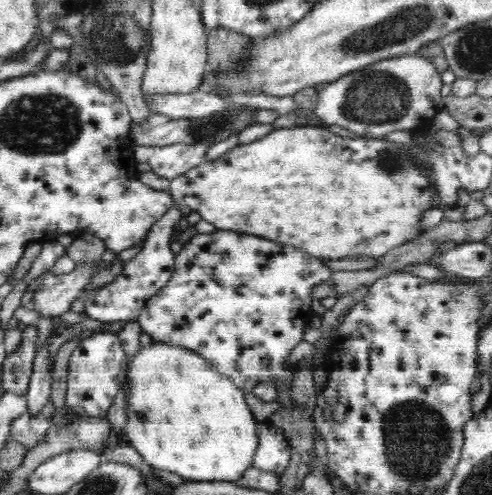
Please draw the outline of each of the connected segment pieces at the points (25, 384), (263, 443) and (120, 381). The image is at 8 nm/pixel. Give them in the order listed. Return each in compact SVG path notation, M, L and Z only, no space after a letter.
M26 324L26 329L21 332L20 345L14 352L6 355L1 372L6 393L27 394L33 373L37 338L38 328Z
M271 422L258 423L259 445L252 467L276 476L284 474L291 460L289 442Z
M97 332L80 341L79 346L72 352L68 364L66 405L76 413L76 416L105 419L106 414L120 389L124 387L129 358L121 345L116 333Z

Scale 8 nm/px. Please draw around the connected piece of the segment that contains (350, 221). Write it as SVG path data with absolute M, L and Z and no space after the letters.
M300 125L291 128L279 128L270 131L266 136L249 142L242 146L236 146L229 150L226 154L214 161L204 162L204 164L196 165L182 175L175 176L171 181L169 192L173 196L176 203L186 204L190 206L192 211L196 211L201 218L213 224L218 231L234 231L237 234L254 234L254 236L262 236L280 244L290 244L296 248L302 248L313 257L325 260L340 260L340 258L378 258L384 256L391 248L406 242L412 242L416 238L420 238L424 234L422 229L422 214L433 208L432 200L434 200L432 188L432 176L428 175L428 171L420 168L420 165L414 161L412 146L406 146L403 143L390 142L390 140L368 140L366 137L350 136L350 138L342 138L339 130L326 128L323 126Z

